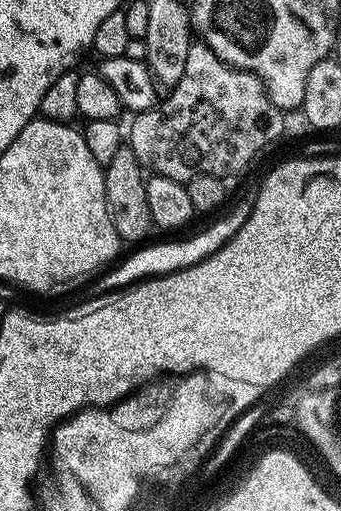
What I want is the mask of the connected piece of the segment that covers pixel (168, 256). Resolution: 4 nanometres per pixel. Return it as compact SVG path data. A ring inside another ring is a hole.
M242 200L236 203L224 218L190 238L139 247L135 249L138 251L130 255L124 262L122 260L118 265L115 265L112 268L114 270L109 269L106 273L103 273L101 275L103 278L95 284L94 288L100 294L112 290L116 291L110 293L118 292L135 285L139 281L145 281L151 277L160 277L163 274L176 273L179 270L184 270L186 267L196 266L197 263L203 262L213 255L214 252L222 249L241 230L242 224L249 218L251 211L251 203L248 200Z

